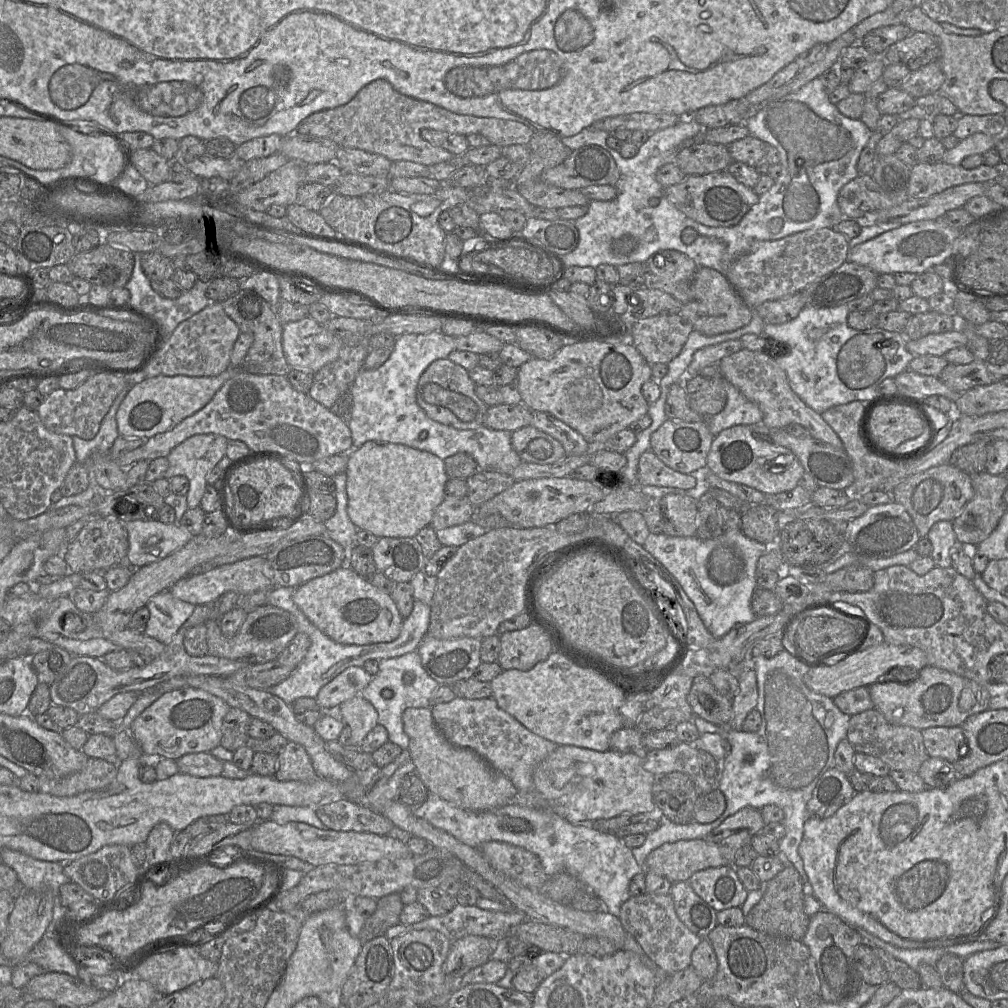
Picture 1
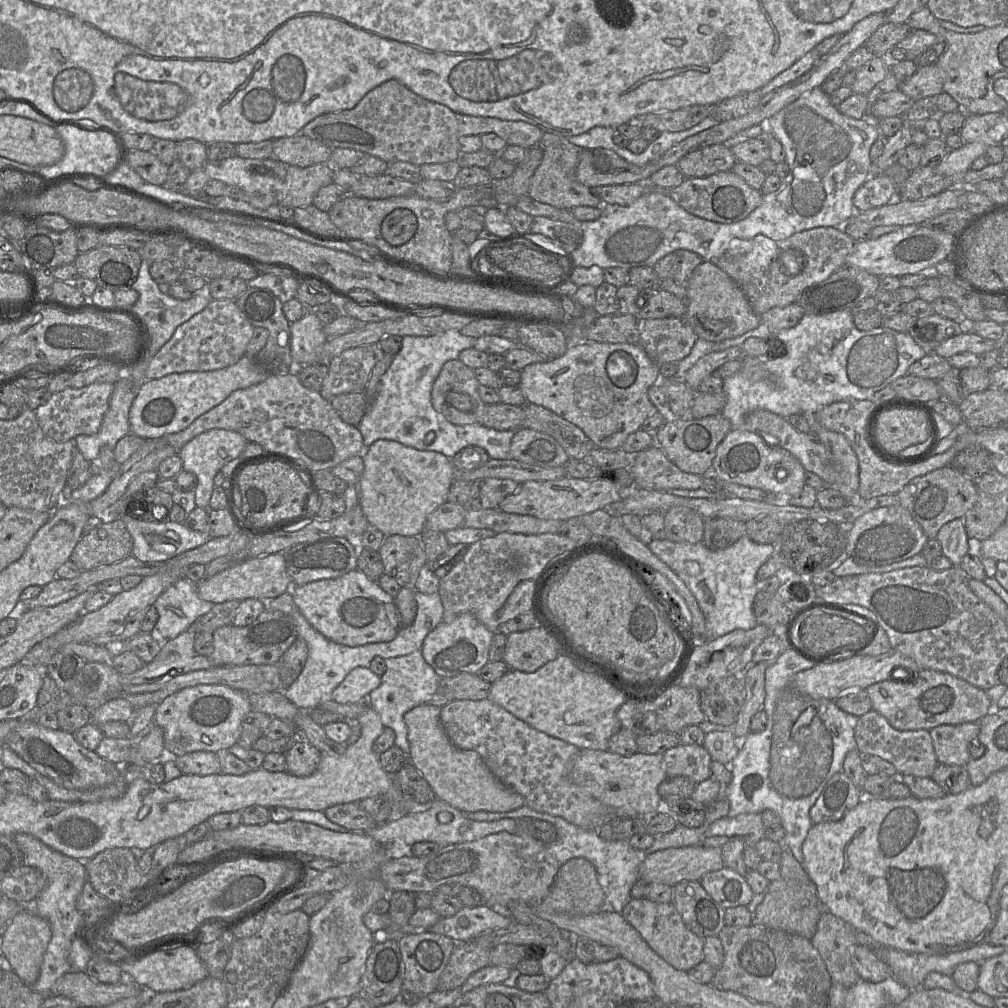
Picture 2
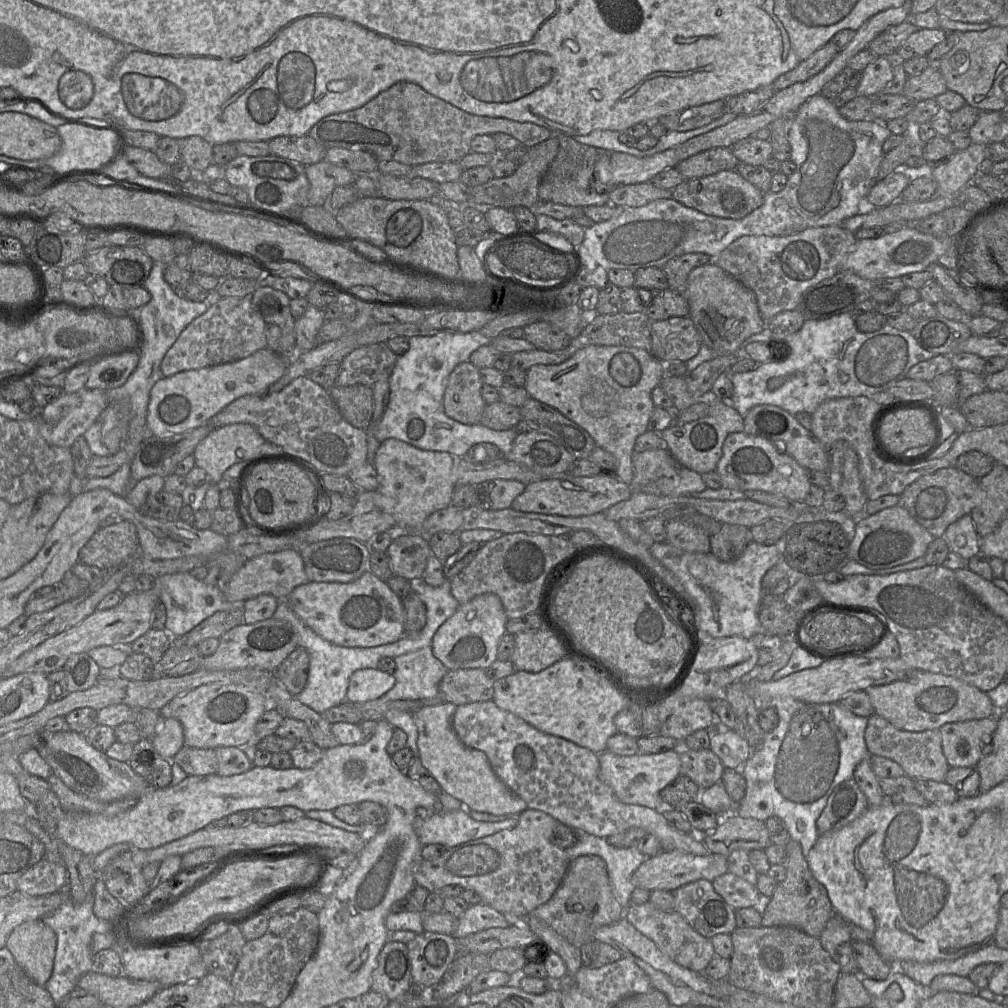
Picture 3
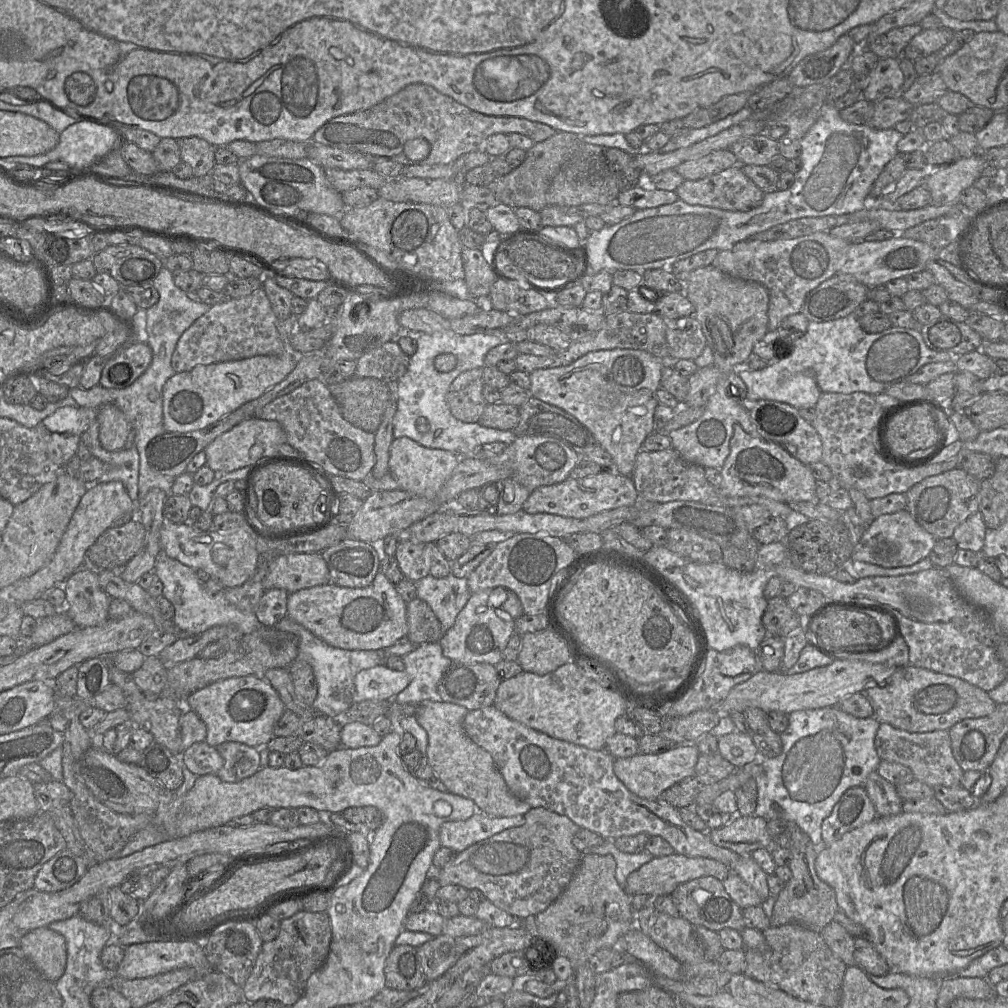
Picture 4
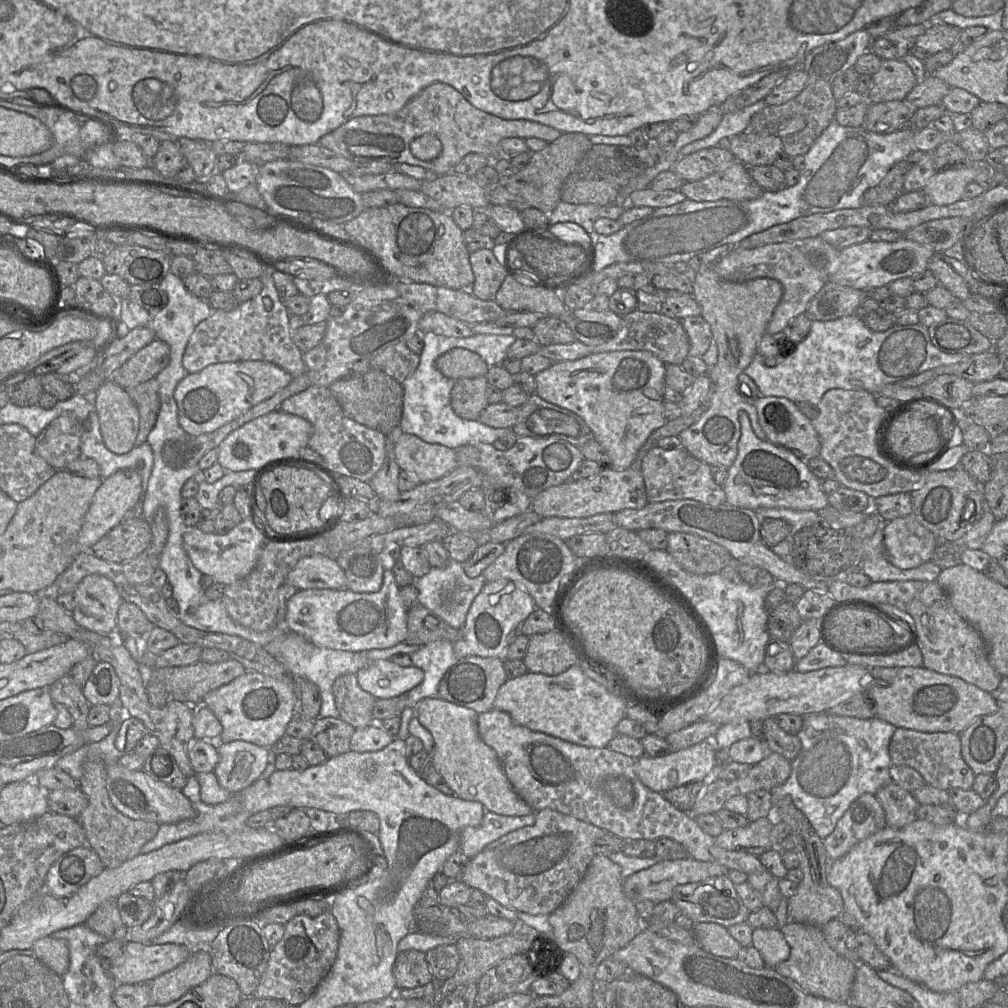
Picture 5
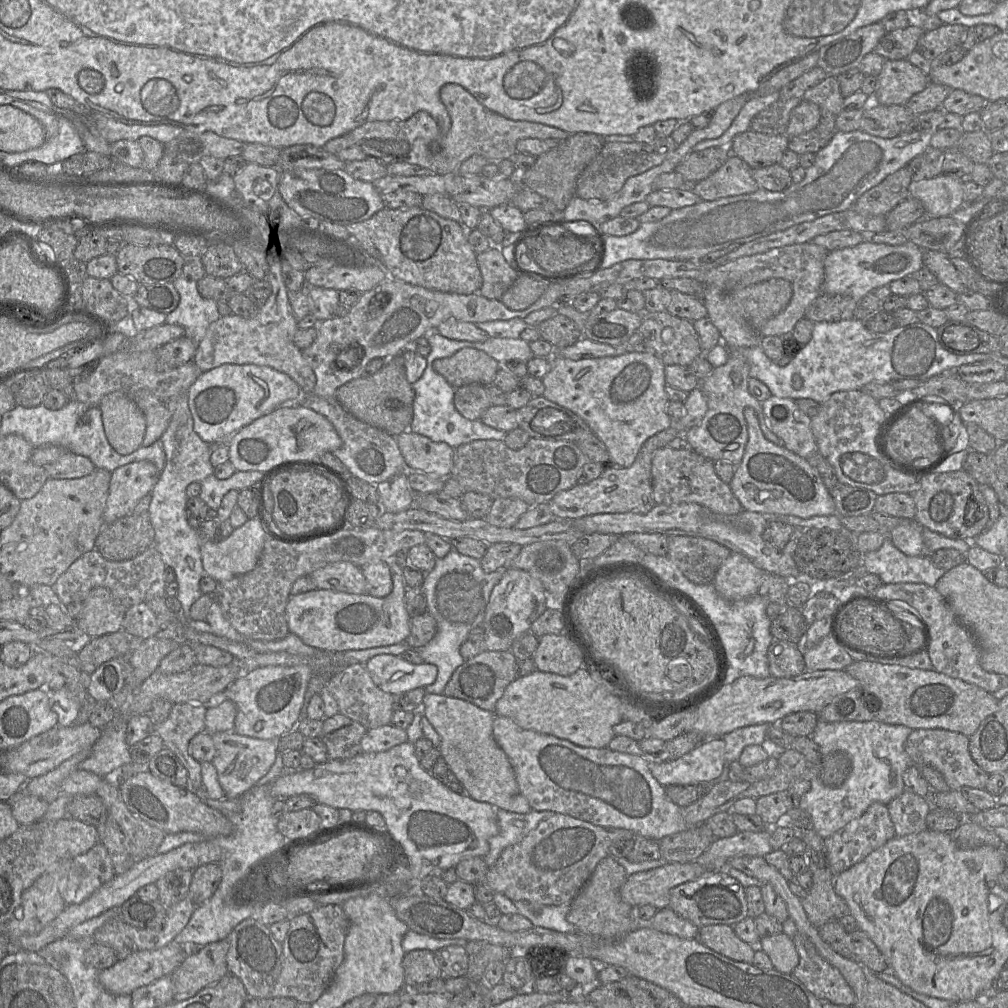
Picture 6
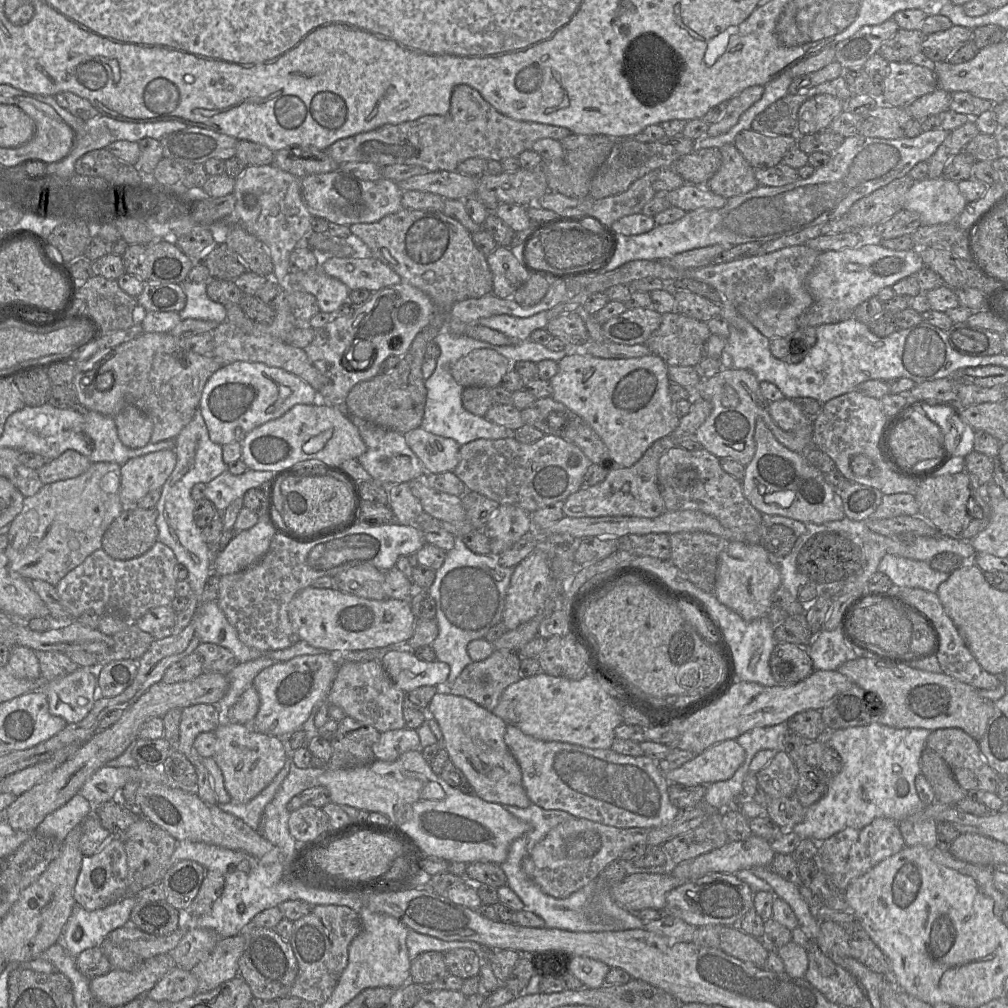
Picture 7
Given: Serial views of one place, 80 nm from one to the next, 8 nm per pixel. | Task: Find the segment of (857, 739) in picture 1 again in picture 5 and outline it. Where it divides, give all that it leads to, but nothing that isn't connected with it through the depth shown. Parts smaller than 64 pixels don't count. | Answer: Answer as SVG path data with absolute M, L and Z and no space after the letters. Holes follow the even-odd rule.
M896 728L889 743L889 755L893 765L905 765L918 771L925 784L946 791L954 788L972 789L976 774L961 755L961 741L958 733L924 733Z

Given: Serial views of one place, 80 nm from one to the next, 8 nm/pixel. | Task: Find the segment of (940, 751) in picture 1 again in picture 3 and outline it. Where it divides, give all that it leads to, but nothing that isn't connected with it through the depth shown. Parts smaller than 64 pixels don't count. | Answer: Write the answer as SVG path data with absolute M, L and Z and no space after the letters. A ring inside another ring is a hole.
M997 716L946 723L938 730L943 754L950 767L975 767L983 757L982 748L991 744Z

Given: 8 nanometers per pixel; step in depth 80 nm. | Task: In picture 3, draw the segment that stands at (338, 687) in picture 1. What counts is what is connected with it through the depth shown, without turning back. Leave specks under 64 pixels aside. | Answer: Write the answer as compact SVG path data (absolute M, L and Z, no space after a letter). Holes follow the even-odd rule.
M377 668L359 669L350 677L346 701L363 703L376 700L395 684L395 677Z

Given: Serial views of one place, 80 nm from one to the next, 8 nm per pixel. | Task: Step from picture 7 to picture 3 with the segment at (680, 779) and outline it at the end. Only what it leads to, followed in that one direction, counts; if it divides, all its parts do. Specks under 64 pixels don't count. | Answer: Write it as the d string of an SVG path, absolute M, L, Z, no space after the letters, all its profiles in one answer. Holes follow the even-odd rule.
M668 750L656 754L637 753L633 756L619 756L612 752L604 751L599 754L599 762L600 780L612 789L621 802L661 811L663 803L660 792L681 775L679 750Z

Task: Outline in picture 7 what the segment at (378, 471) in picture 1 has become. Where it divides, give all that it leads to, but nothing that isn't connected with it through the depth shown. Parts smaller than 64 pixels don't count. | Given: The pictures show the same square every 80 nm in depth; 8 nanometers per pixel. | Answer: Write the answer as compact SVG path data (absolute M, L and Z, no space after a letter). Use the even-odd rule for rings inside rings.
M422 427L404 433L404 437L427 473L453 472L456 468L460 445L455 440L433 434Z

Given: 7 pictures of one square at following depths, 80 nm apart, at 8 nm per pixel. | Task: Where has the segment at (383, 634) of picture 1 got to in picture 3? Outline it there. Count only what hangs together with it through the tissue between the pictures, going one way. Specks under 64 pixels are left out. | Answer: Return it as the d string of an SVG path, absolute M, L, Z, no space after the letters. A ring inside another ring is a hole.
M371 572L348 582L307 582L286 598L295 614L323 639L342 647L375 647L400 639L405 633L402 599Z

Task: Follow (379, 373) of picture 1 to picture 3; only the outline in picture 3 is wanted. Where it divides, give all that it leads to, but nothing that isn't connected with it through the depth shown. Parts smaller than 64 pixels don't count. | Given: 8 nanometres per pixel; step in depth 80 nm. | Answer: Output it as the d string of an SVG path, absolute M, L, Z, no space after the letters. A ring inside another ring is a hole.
M479 331L410 337L409 349L399 355L390 375L390 392L385 411L375 426L372 416L372 427L367 433L373 434L380 443L388 438L396 438L423 450L448 452L456 459L462 458L478 443L493 444L500 455L506 455L517 435L515 429L495 431L480 423L462 424L447 416L443 405L450 373L459 363L469 361L476 349L490 342L491 339Z

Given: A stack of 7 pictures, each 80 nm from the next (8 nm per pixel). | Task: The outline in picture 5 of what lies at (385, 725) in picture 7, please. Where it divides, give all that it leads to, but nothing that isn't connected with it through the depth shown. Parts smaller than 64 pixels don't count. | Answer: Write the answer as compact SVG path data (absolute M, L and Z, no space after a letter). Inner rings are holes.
M356 674L339 676L333 683L332 692L340 719L355 729L381 721L373 718L377 698L360 687Z

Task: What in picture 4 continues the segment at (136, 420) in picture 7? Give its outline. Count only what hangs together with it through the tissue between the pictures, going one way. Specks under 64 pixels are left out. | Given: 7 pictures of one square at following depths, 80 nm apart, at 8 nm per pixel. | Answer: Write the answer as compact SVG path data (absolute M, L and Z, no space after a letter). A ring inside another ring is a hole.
M113 404L98 408L99 439L108 451L117 451L125 447L132 425L121 409Z

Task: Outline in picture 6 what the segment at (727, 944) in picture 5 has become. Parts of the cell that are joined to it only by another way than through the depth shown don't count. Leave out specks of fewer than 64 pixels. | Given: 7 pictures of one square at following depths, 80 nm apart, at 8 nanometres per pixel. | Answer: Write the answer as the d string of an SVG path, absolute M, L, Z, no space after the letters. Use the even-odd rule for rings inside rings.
M729 925L699 927L697 939L723 956L748 964L752 964L757 948L742 941Z

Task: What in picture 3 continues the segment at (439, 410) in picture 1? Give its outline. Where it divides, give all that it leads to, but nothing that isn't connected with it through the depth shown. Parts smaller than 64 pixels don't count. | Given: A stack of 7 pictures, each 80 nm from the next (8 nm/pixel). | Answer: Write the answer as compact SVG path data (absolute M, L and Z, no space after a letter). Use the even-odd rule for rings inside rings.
M467 362L459 363L450 373L443 405L447 416L462 424L477 424L486 406L482 396L483 382L479 368Z

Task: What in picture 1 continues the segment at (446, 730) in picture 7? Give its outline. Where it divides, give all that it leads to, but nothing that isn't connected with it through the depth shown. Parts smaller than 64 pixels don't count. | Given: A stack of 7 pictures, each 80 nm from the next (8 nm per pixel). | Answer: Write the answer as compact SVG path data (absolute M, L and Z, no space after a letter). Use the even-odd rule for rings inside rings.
M430 707L407 708L402 713L402 721L404 731L409 738L408 751L415 765L415 771L429 790L429 793L433 793L462 809L472 811L494 809L516 801L518 790L511 780L493 769L474 751L451 744L437 728Z

